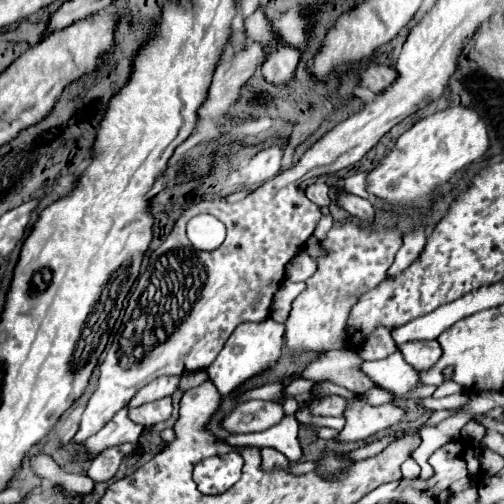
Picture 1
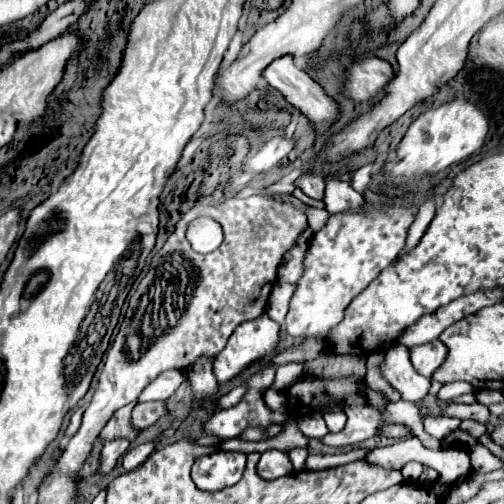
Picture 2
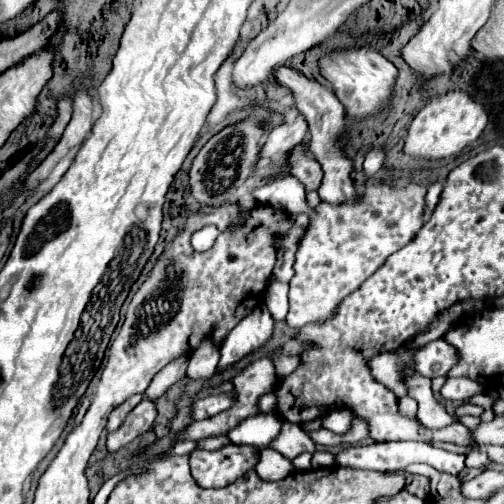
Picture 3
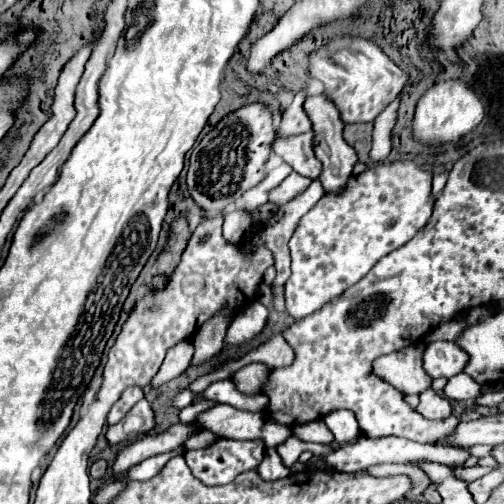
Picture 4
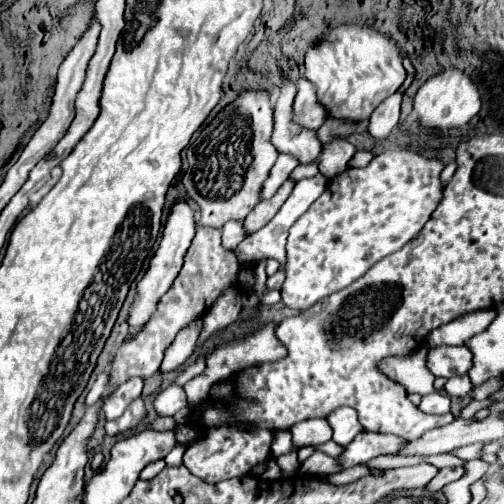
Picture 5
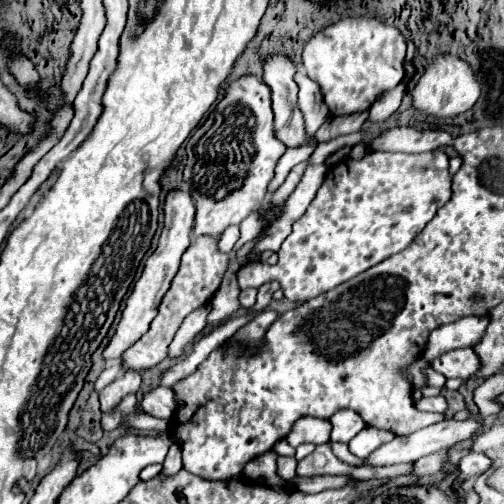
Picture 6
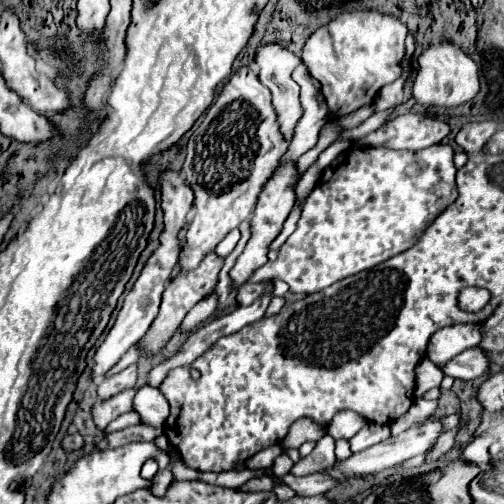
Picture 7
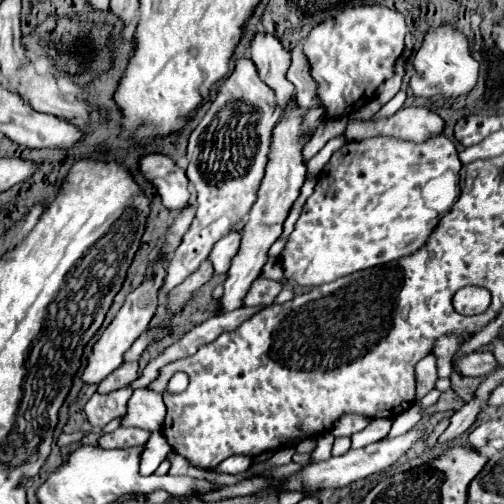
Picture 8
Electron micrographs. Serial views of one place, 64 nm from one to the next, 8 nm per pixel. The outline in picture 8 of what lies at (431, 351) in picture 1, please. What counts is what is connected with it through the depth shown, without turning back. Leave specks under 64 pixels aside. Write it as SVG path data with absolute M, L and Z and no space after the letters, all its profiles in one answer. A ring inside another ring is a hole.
M472 352L454 364L462 376L486 376L496 370L496 366L498 362L492 352Z

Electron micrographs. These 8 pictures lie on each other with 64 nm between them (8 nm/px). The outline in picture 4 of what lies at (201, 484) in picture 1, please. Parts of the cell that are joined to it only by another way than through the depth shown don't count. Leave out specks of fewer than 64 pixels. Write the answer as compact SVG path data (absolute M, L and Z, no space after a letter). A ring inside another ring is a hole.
M218 438L212 446L200 448L200 450L188 450L184 454L184 460L192 474L204 482L206 486L218 486L232 482L238 474L256 470L264 458L264 442L262 440L232 440L232 438Z

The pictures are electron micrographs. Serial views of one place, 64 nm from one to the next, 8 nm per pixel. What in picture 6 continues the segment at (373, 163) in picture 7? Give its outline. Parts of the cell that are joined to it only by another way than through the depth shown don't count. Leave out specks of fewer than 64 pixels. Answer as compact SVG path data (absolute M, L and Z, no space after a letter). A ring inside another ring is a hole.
M444 150L422 154L370 152L360 160L346 156L334 166L336 168L326 172L324 182L304 216L292 224L290 236L278 250L278 262L274 266L268 262L254 264L252 268L238 272L238 284L242 288L260 288L266 282L276 280L284 288L284 296L292 302L304 302L324 294L360 272L380 264L388 256L404 250L452 196L452 174L448 170L448 154Z

